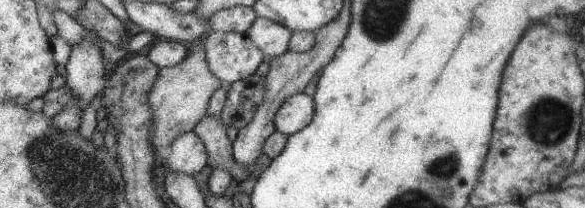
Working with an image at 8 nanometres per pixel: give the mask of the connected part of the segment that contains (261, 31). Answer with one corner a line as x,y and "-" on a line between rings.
256,17
246,34
263,54
270,57
278,57
289,51
289,42
293,36
292,30
265,17

